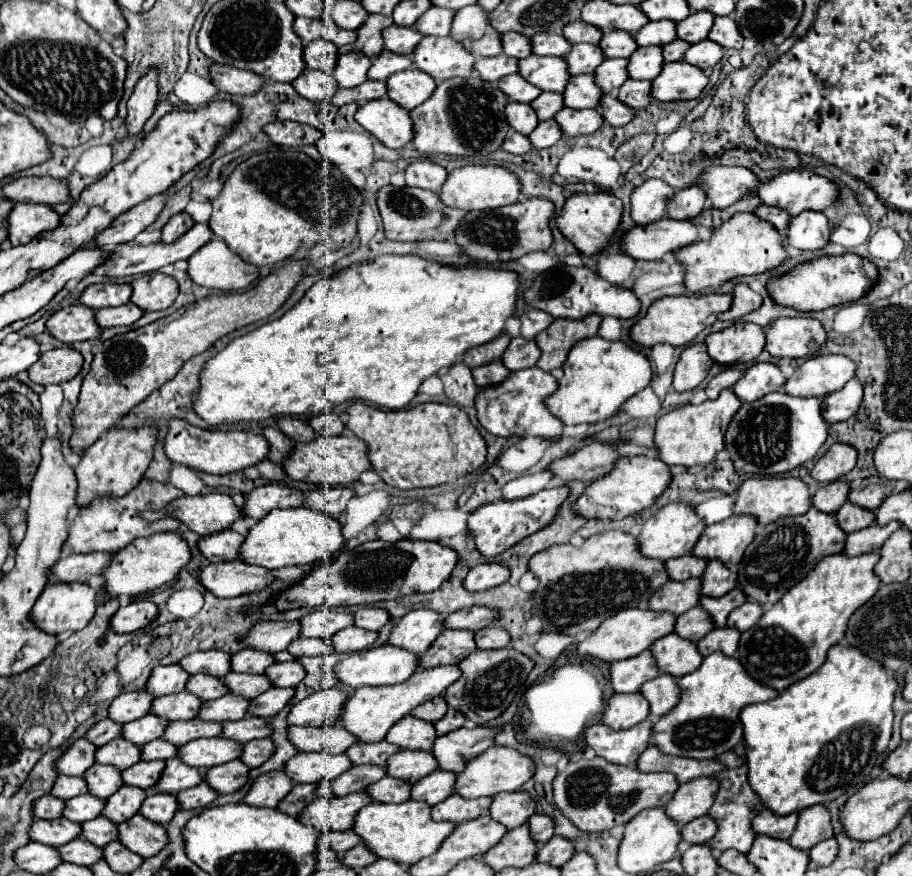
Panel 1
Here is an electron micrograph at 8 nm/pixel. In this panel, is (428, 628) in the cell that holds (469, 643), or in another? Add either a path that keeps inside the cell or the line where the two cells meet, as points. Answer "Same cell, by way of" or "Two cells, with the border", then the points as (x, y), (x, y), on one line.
Two cells, with the border (418, 657), (432, 647), (437, 636), (440, 636), (444, 629)

